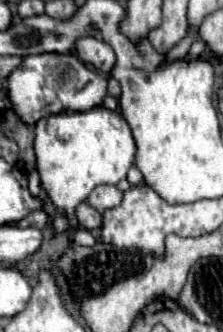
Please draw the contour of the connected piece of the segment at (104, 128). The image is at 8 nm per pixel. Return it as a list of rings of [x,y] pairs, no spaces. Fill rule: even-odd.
[[[96,106],[86,112],[52,114],[36,122],[36,168],[42,186],[58,210],[74,218],[74,208],[86,202],[88,192],[100,184],[118,184],[134,164],[136,144],[122,114]]]

